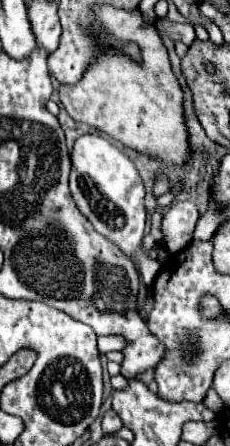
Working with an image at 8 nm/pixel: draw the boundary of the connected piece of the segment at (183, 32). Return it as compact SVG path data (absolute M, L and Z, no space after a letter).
M158 21L156 29L160 33L166 33L168 37L172 37L174 41L182 41L184 45L190 45L196 35L194 35L194 27L190 23L170 23L170 21Z

